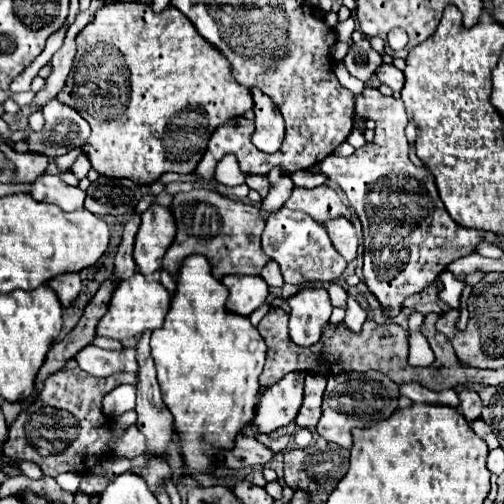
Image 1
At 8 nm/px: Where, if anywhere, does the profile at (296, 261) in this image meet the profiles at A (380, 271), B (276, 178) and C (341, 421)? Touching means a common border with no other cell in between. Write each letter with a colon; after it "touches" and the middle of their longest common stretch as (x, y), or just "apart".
A: apart
B: touches (276, 211)
C: apart

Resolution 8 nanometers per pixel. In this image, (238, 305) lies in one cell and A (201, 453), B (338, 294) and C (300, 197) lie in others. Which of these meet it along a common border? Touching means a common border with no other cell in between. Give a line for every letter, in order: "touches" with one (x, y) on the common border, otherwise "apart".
A: touches (225, 302)
B: apart
C: apart

